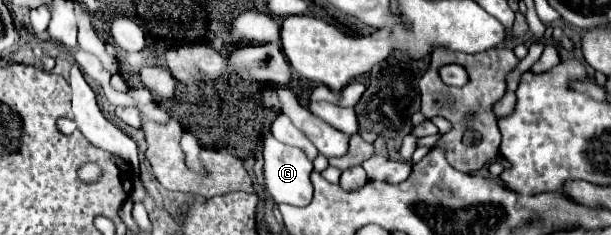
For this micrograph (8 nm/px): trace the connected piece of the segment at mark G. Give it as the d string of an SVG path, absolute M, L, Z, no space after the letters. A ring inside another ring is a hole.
M271 132L265 135L263 142L263 171L265 171L267 191L273 195L275 203L289 203L289 205L295 205L295 207L309 205L311 199L313 199L313 185L309 181L309 173L313 171L313 163L297 147L279 143Z

